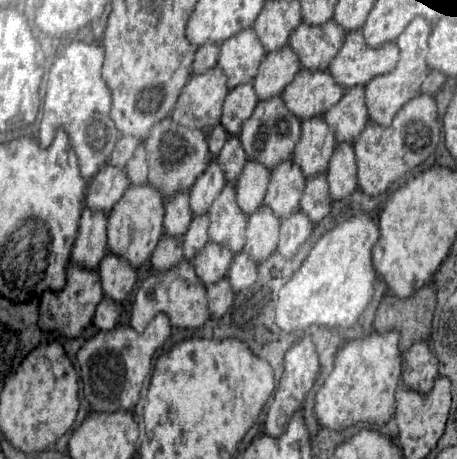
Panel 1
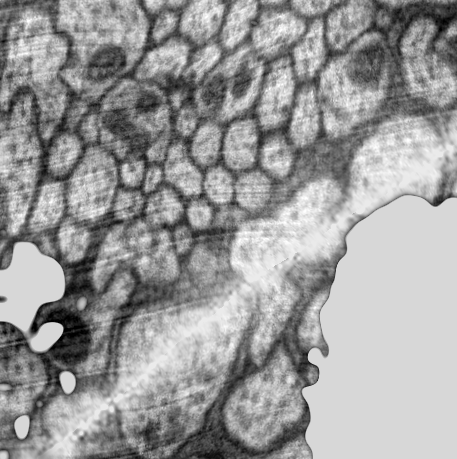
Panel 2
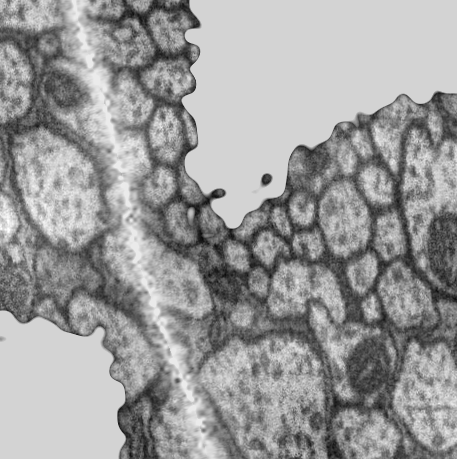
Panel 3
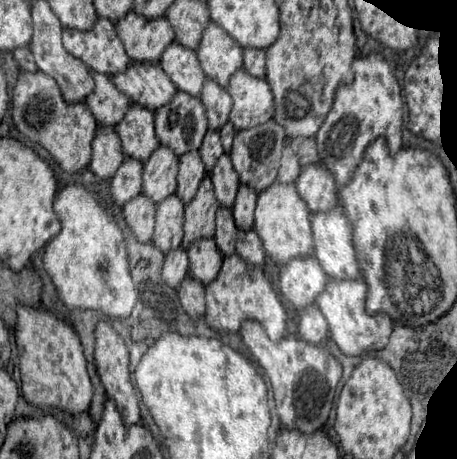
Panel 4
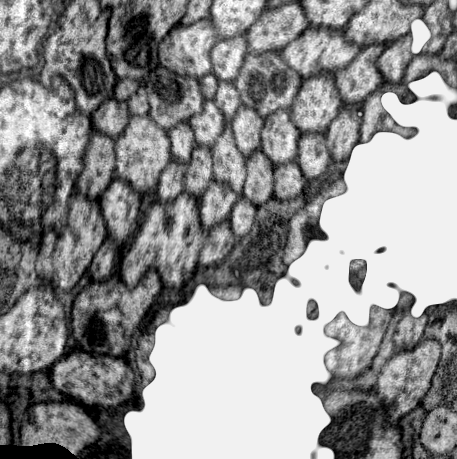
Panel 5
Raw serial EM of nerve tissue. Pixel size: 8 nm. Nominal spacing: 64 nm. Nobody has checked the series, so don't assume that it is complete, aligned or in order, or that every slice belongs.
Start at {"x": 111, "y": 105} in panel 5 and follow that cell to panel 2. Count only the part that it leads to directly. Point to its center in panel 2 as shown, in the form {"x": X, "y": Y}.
{"x": 63, "y": 156}

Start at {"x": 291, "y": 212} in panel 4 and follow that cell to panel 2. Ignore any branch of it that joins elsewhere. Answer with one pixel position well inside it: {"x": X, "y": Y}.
{"x": 92, "y": 189}

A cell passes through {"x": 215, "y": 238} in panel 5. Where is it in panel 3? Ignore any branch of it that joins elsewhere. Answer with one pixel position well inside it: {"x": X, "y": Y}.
{"x": 256, "y": 279}

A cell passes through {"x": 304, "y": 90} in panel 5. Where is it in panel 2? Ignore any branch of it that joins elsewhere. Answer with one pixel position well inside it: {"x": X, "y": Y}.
{"x": 275, "y": 103}

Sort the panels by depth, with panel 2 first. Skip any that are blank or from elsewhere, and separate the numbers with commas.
2, 3, 1, 4, 5

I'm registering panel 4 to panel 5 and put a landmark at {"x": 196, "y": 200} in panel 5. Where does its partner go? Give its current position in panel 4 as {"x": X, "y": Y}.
{"x": 222, "y": 258}

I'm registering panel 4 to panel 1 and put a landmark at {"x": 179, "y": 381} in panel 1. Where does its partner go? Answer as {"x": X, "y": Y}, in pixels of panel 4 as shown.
{"x": 233, "y": 391}

